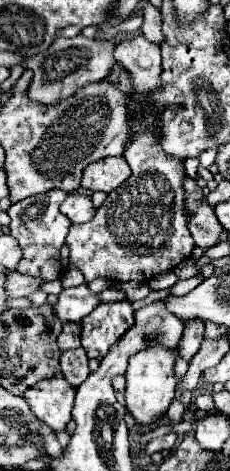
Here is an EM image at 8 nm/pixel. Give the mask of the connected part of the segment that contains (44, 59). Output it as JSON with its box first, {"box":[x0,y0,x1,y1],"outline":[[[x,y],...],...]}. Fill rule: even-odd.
{"box":[23,36,115,106],"outline":[[[75,36],[75,38],[57,38],[47,52],[41,52],[33,58],[27,58],[23,66],[33,70],[33,80],[27,90],[27,96],[39,104],[45,106],[55,106],[63,100],[67,100],[71,94],[75,94],[79,88],[83,88],[89,82],[103,80],[111,66],[115,64],[113,58],[113,44],[115,42],[99,42],[99,40],[89,40],[85,36]]]}

